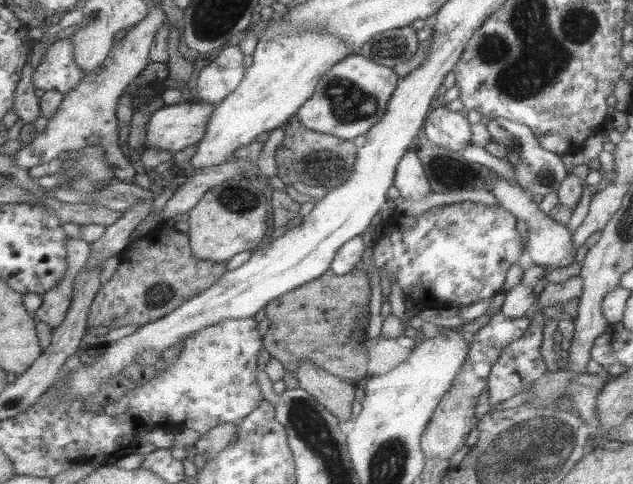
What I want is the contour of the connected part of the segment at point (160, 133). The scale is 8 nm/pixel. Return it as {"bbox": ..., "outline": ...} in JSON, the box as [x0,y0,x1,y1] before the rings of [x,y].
{"bbox":[144,100,218,152],"outline":[[[188,100],[179,102],[174,106],[164,106],[157,110],[146,125],[146,143],[144,148],[159,148],[169,152],[179,152],[189,146],[197,146],[207,135],[207,126],[213,117],[213,111],[218,104],[201,102],[199,100]]]}

